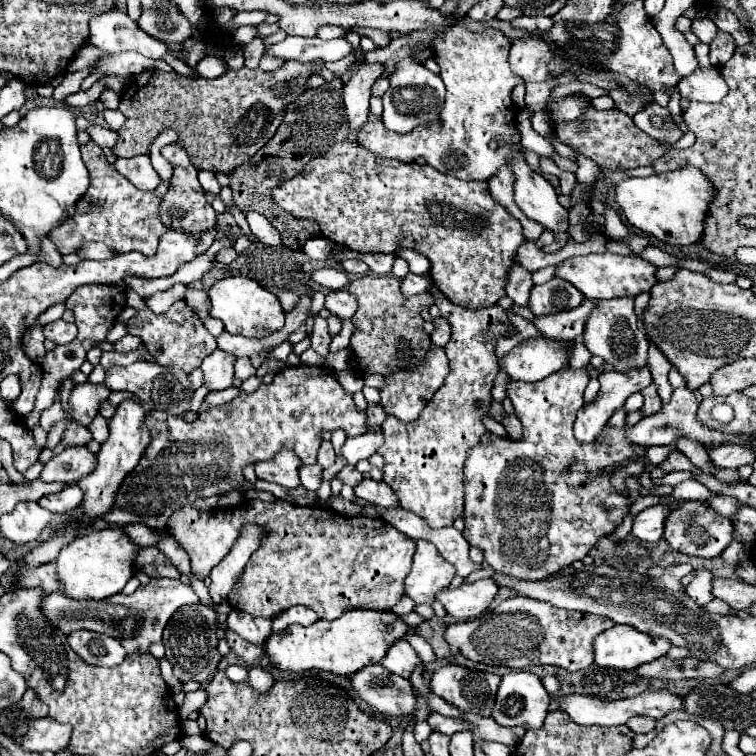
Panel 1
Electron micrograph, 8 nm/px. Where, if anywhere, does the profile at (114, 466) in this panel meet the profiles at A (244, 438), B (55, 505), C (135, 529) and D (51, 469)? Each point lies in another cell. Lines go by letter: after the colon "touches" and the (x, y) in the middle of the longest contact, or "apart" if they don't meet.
A: touches (134, 467)
B: touches (83, 496)
C: apart
D: touches (89, 472)

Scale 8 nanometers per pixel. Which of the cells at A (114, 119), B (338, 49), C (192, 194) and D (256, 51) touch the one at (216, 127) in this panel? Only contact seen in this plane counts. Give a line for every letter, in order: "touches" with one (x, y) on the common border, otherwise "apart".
A: touches (124, 118)
B: touches (305, 62)
C: touches (189, 158)
D: touches (251, 68)

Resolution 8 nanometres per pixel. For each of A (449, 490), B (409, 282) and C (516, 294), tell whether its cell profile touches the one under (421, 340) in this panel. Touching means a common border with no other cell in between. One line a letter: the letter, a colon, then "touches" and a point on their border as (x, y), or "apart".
A: touches (432, 296)
B: touches (410, 295)
C: apart

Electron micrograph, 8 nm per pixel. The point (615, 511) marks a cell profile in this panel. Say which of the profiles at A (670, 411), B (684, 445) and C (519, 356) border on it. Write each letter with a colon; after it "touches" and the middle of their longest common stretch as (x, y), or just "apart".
A: touches (633, 442)
B: apart
C: touches (538, 380)

